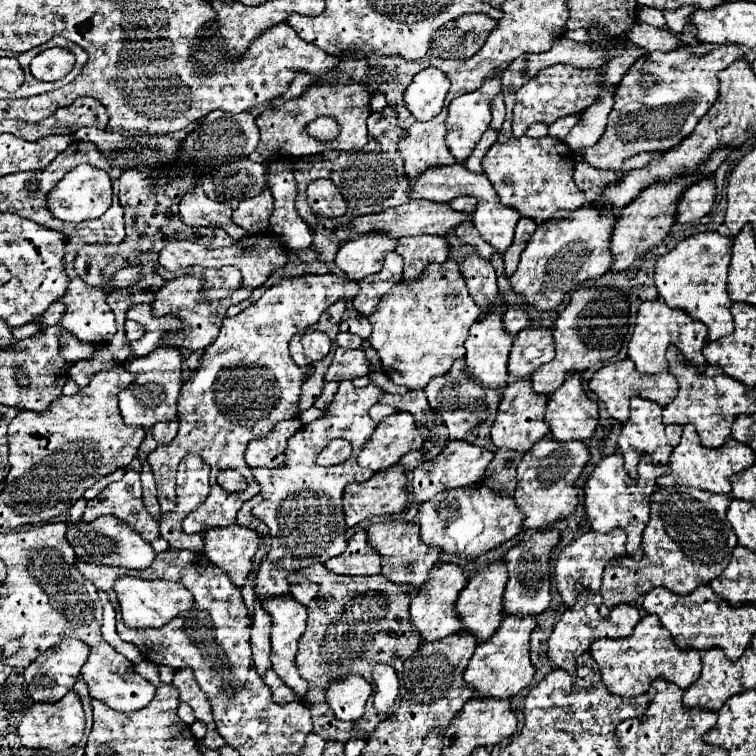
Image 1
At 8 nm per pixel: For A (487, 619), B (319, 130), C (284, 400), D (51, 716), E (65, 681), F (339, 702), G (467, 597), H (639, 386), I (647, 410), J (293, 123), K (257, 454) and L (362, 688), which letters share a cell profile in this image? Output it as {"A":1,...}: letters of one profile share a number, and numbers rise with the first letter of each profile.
{"A":1,"B":2,"C":3,"D":4,"E":5,"F":6,"G":1,"H":7,"I":8,"J":9,"K":10,"L":6}

